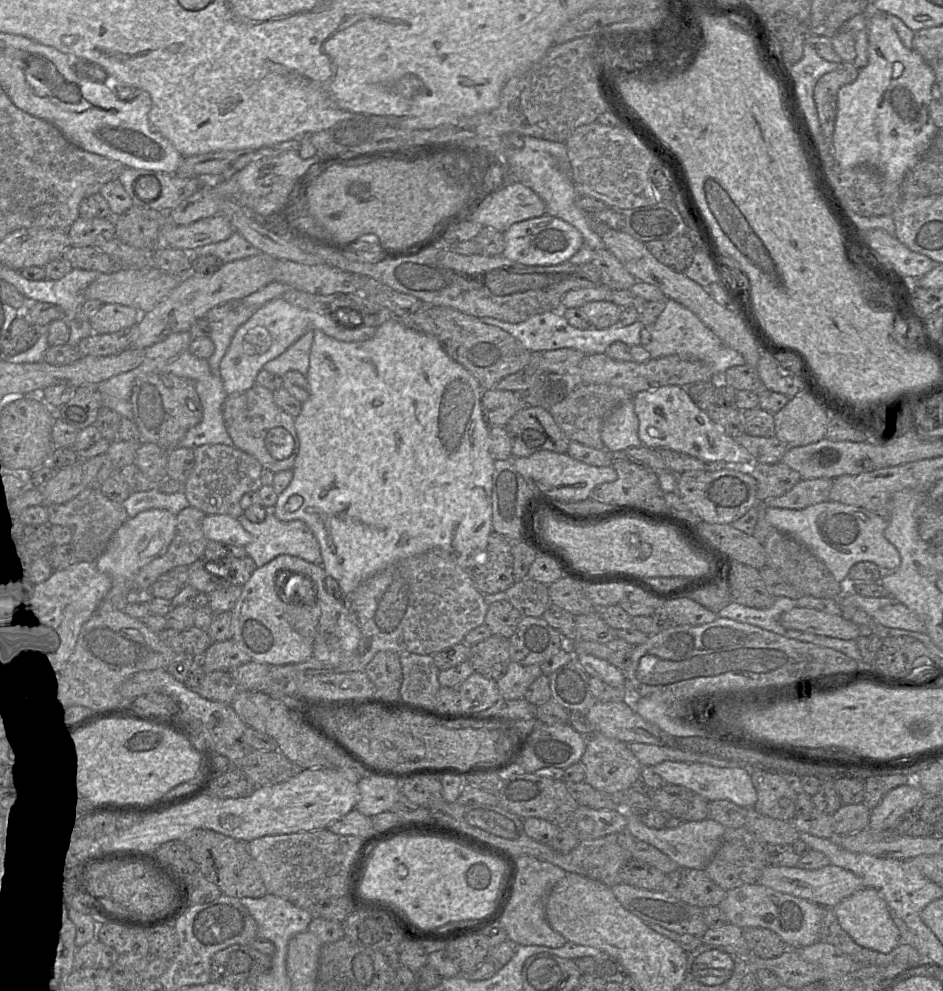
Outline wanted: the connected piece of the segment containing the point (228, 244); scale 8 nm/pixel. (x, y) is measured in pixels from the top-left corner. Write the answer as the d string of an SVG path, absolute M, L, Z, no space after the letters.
M235 231L228 239L207 244L194 249L191 257L199 255L215 255L224 263L258 255L261 251Z

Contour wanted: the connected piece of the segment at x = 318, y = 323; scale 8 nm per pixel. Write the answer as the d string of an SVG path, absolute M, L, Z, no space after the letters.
M282 297L262 305L235 332L226 354L220 362L219 377L227 395L240 393L256 384L256 377L264 365L281 355L307 331L320 329L328 336L345 342L364 341L374 336L377 327L360 322L357 329L347 329L339 324L335 314L321 314L294 306Z

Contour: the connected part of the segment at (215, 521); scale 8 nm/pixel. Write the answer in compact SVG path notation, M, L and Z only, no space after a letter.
M206 515L202 530L208 541L245 547L252 541L252 536L240 524L237 518L229 515Z

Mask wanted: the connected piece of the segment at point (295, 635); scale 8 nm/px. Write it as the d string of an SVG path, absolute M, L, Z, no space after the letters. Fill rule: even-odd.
M280 555L267 564L257 567L249 580L242 586L242 592L231 610L232 640L244 651L251 661L273 665L299 664L315 658L327 666L338 667L347 662L358 649L362 638L356 614L350 608L347 598L338 599L328 593L325 587L327 574L321 565L302 558ZM298 575L295 591L309 593L320 607L320 616L315 622L307 622L305 615L295 617L294 628L286 619L283 597L286 597L286 583L289 576Z

